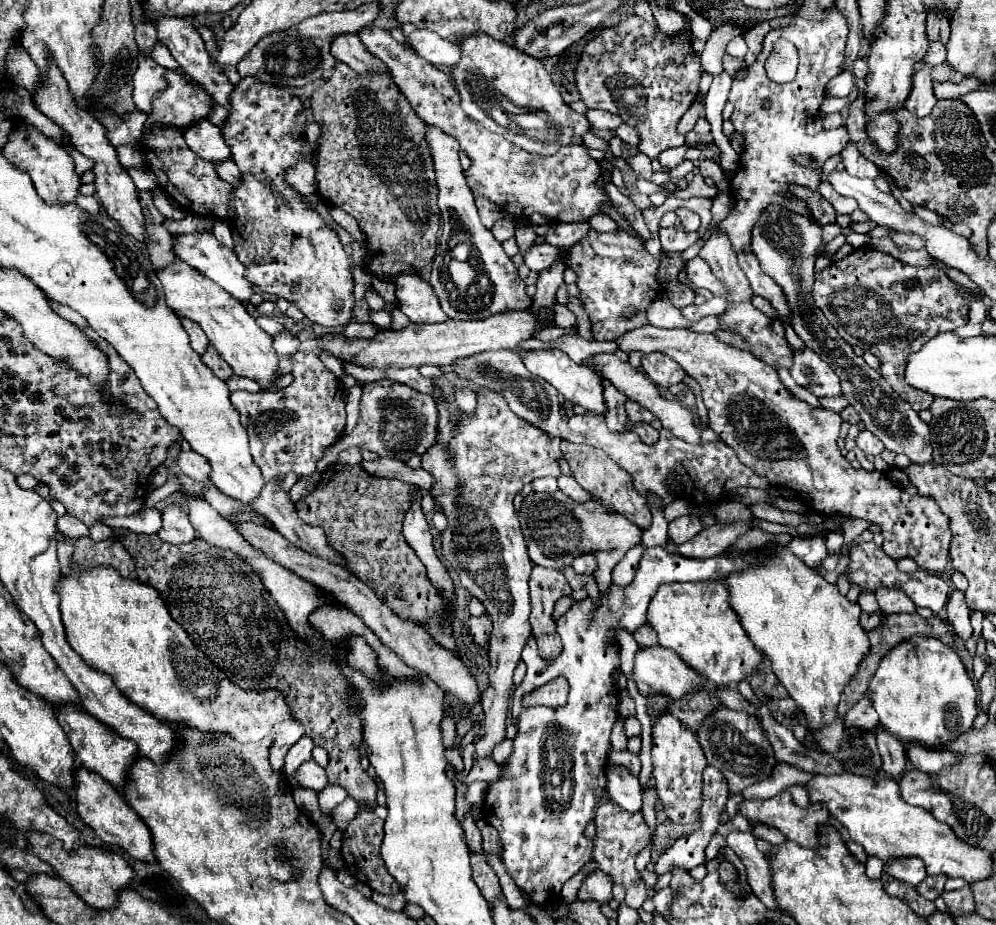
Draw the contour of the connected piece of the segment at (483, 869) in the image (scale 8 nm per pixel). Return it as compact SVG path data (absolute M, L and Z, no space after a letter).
M471 853L471 867L473 867L473 879L481 889L483 897L489 903L493 903L501 895L501 885L495 871L487 863L487 857L483 853Z

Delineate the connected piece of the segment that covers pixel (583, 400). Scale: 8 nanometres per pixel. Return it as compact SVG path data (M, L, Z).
M517 349L517 353L521 355L525 367L535 375L545 379L549 385L553 385L569 403L583 407L585 411L593 411L593 413L605 413L605 405L603 405L603 387L601 387L601 379L585 365L577 365L569 359L567 353L551 349L551 351L541 351L541 349Z

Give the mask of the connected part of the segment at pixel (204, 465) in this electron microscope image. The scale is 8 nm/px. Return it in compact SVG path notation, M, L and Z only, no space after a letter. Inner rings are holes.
M181 451L177 465L179 465L181 473L189 475L191 479L195 479L195 481L199 481L203 485L209 483L209 479L207 479L209 477L209 463L199 453L195 453L195 451L187 451L185 453L185 451Z

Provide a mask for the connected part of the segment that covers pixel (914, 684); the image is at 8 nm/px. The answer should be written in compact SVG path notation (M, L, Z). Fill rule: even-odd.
M913 635L905 639L901 645L895 645L893 651L885 653L885 657L881 657L879 661L877 673L869 681L865 695L871 697L869 701L873 703L873 709L879 713L879 723L889 733L895 733L899 739L917 739L927 747L947 743L959 737L961 733L969 731L977 715L977 691L959 655L943 641L925 635Z

